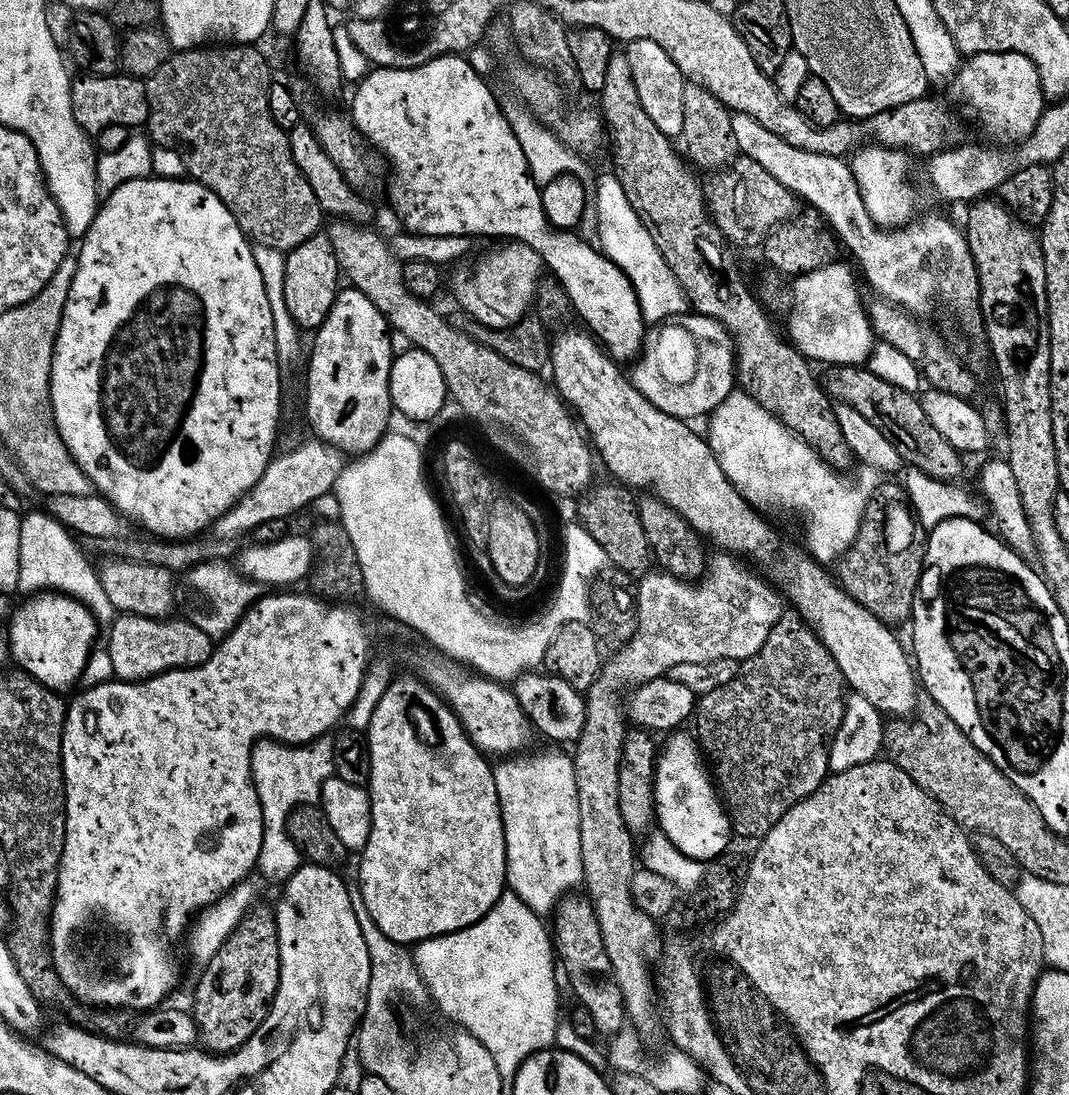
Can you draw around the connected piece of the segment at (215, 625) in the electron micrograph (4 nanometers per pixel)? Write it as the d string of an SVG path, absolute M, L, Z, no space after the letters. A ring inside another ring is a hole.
M209 562L200 564L187 573L188 579L188 608L190 619L198 630L202 630L214 642L228 636L235 630L240 620L248 613L249 608L260 599L261 585L254 584L240 575L233 567L223 568L223 563Z

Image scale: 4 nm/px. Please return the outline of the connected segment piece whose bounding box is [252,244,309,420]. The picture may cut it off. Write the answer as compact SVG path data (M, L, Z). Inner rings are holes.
M261 244L253 247L254 262L258 262L258 270L262 273L262 282L266 282L266 294L270 298L270 310L274 314L274 338L276 339L276 357L280 367L280 388L284 391L282 401L282 418L296 420L296 416L306 416L306 373L309 357L306 355L306 344L300 341L302 329L290 318L290 310L286 306L286 262L285 253Z

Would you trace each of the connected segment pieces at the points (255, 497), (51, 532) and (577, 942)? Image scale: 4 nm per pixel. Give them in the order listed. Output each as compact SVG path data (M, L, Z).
M301 443L289 456L277 455L272 464L262 474L260 481L222 519L216 521L214 533L220 542L236 542L239 536L260 528L263 524L272 524L275 520L284 520L303 508L311 509L316 499L327 497L335 489L338 478L346 471L345 453L330 444Z
M32 512L22 519L22 574L19 591L28 592L24 594L71 596L92 613L97 625L111 625L118 613L106 590L102 590L99 571L94 564L92 568L91 562L80 553L79 546L72 541L73 535L54 516L44 512Z
M576 898L561 900L554 913L554 948L558 953L563 975L572 983L571 995L577 996L584 1003L584 1008L592 1015L597 1030L605 1038L611 1038L619 1034L626 1024L624 995L616 981L610 954L606 954L602 930L591 899L572 899Z

